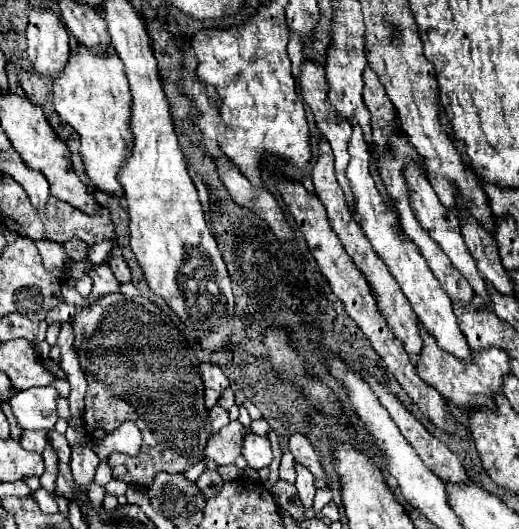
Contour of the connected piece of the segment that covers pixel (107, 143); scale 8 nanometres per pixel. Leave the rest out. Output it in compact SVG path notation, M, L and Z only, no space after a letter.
M78 43L74 49L70 49L70 59L64 69L54 77L52 93L56 113L80 135L80 153L88 177L104 193L122 197L122 187L116 179L116 171L132 149L132 133L128 125L132 101L124 65L118 53L112 47L98 53L96 49L88 49L86 45Z

